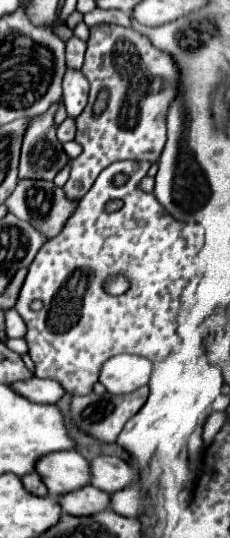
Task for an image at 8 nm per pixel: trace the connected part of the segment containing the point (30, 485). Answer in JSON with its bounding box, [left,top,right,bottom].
[22,473,48,497]

